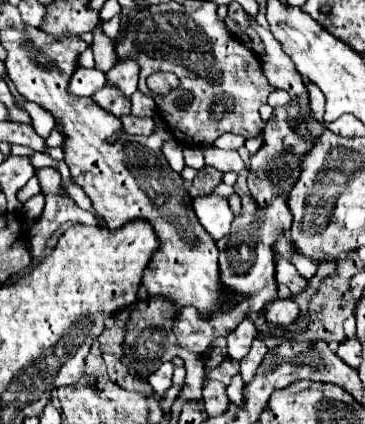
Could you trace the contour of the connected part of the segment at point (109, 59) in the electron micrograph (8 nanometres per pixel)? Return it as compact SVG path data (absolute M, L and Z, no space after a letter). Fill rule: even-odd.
M99 19L95 30L93 30L92 51L95 60L95 68L107 73L117 62L113 41L101 32L102 20Z

